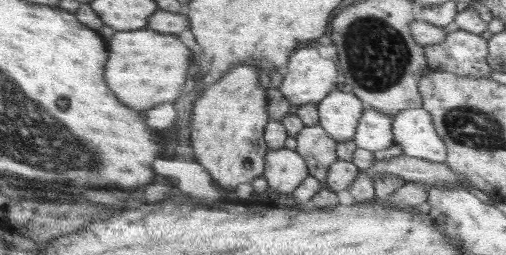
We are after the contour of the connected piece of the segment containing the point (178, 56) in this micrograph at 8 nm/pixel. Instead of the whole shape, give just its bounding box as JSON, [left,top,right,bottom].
[105,27,191,111]

